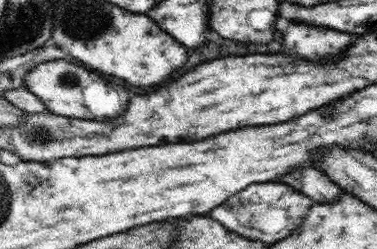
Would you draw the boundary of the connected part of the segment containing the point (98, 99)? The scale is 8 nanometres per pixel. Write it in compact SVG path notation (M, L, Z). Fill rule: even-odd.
M64 59L50 61L50 63L42 63L36 69L32 69L26 75L26 85L30 92L38 95L46 107L56 113L56 115L64 115L64 117L78 117L78 119L98 119L98 121L106 121L106 103L120 103L118 109L122 115L128 107L128 91L122 85L114 85L110 83L110 95L112 95L112 87L114 87L114 95L110 99L106 99L104 91L106 91L106 79L100 77L96 73L90 73L74 63L68 63ZM92 103L92 107L90 107Z

